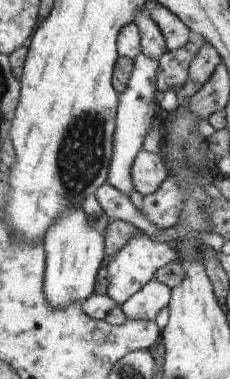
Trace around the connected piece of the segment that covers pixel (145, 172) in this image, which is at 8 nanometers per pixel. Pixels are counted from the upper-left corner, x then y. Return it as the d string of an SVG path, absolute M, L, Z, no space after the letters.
M142 150L133 162L132 177L134 190L146 196L161 188L162 182L169 174L169 167L165 165L162 155Z

